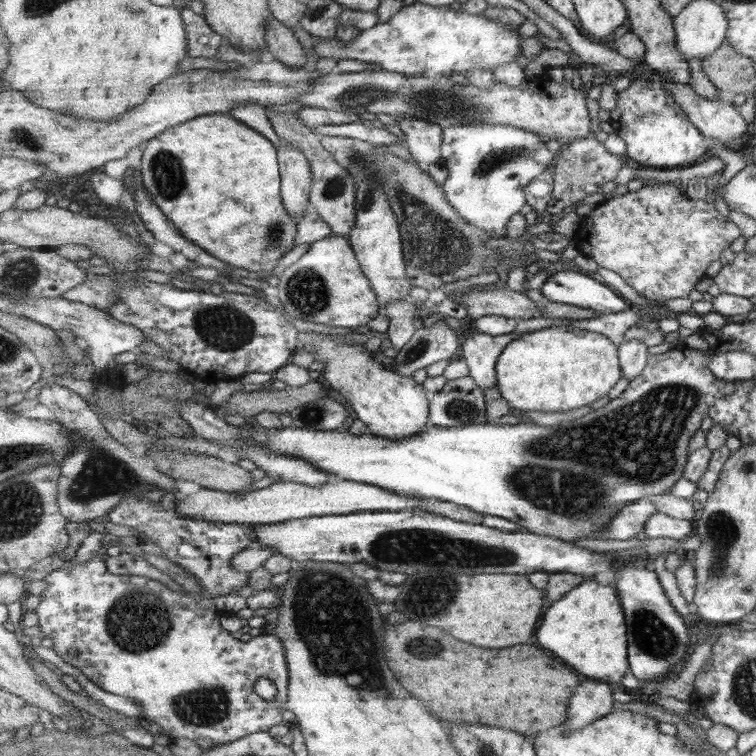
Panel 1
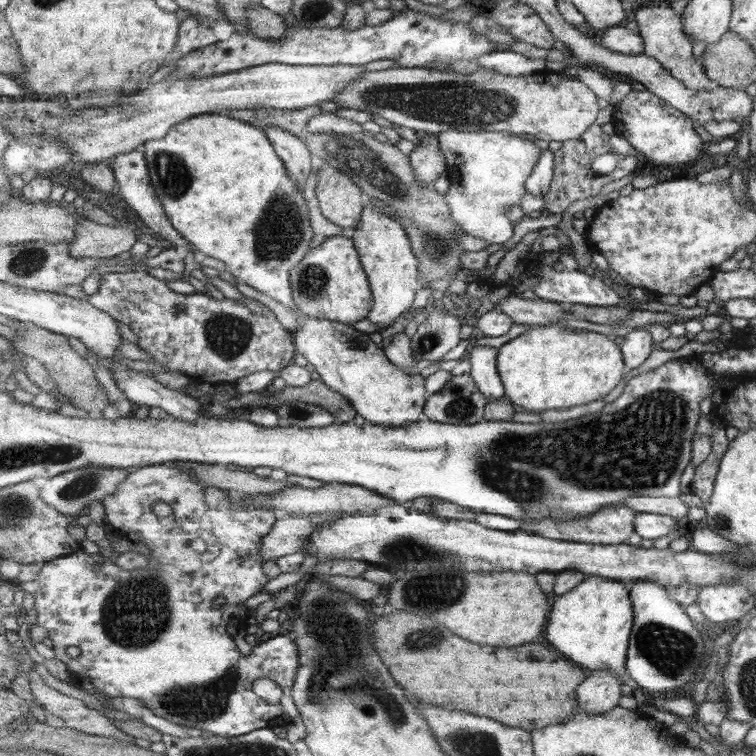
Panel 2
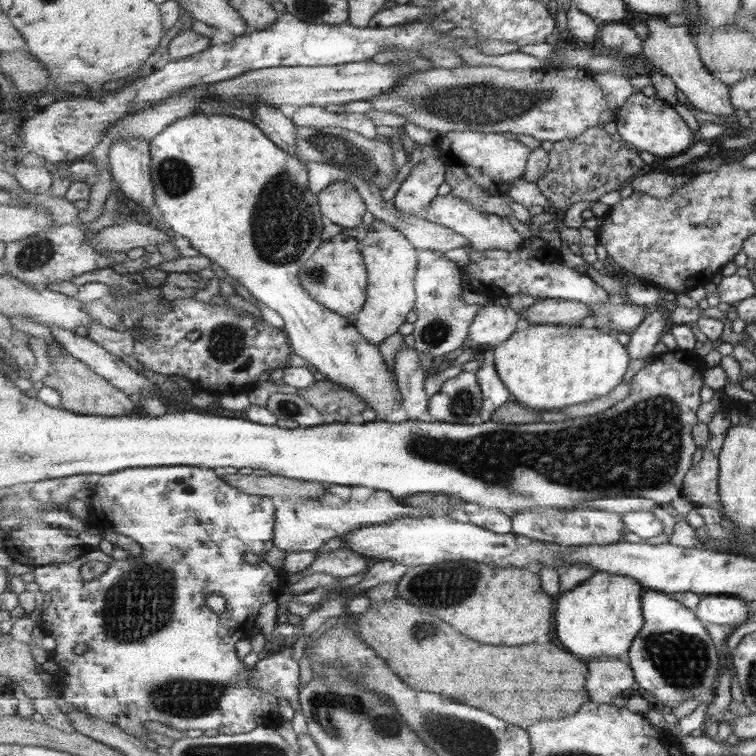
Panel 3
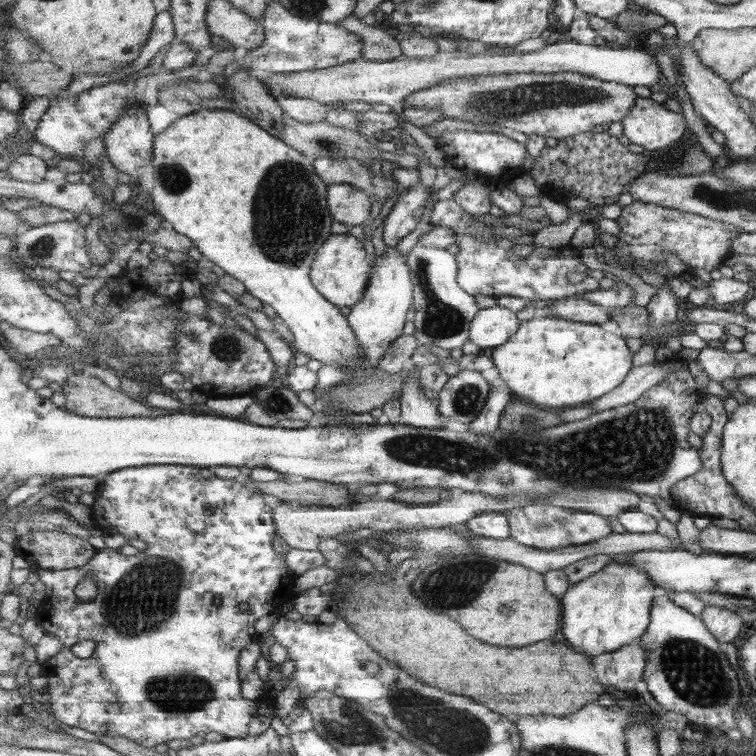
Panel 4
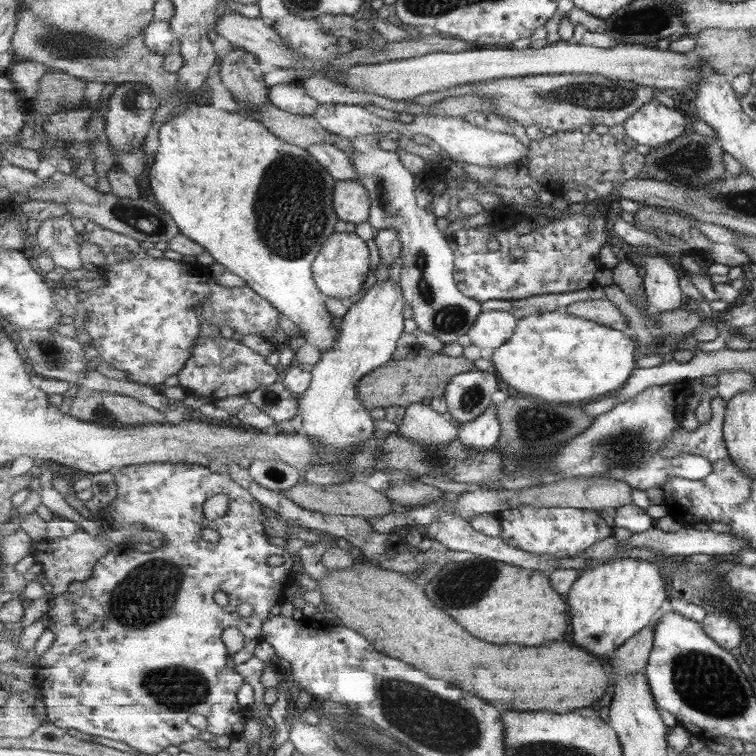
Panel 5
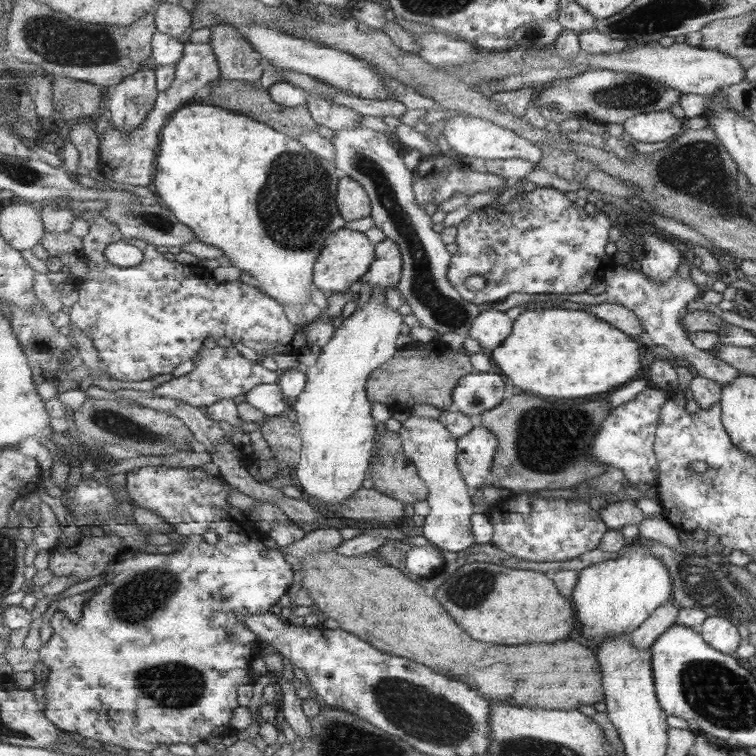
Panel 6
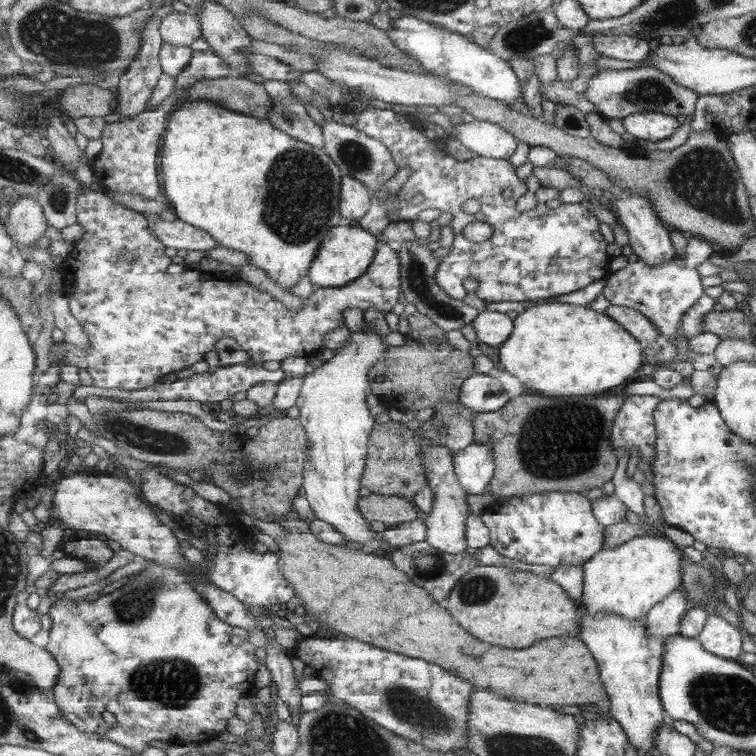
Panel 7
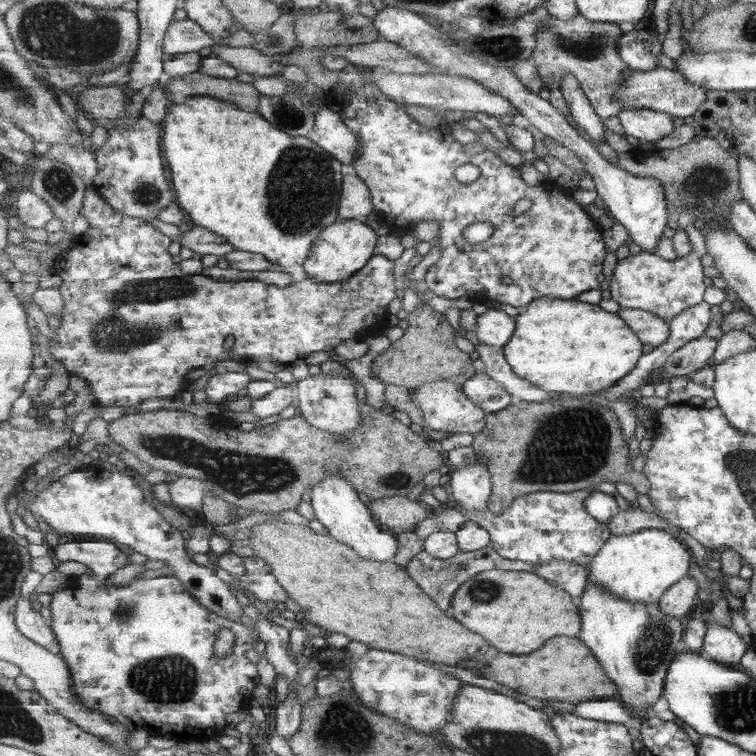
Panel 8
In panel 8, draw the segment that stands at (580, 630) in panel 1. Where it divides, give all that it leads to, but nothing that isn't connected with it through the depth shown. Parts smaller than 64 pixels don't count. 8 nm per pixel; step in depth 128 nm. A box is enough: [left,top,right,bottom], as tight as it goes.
[588,529,693,603]

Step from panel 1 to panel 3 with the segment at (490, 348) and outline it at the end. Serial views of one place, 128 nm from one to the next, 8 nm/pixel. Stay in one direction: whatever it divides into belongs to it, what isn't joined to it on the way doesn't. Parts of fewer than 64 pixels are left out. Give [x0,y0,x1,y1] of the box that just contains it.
[476,356,511,422]

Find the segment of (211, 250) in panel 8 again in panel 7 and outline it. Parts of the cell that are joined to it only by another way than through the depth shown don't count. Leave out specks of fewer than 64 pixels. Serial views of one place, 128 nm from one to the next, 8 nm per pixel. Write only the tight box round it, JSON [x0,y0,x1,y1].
[149,217,219,250]

